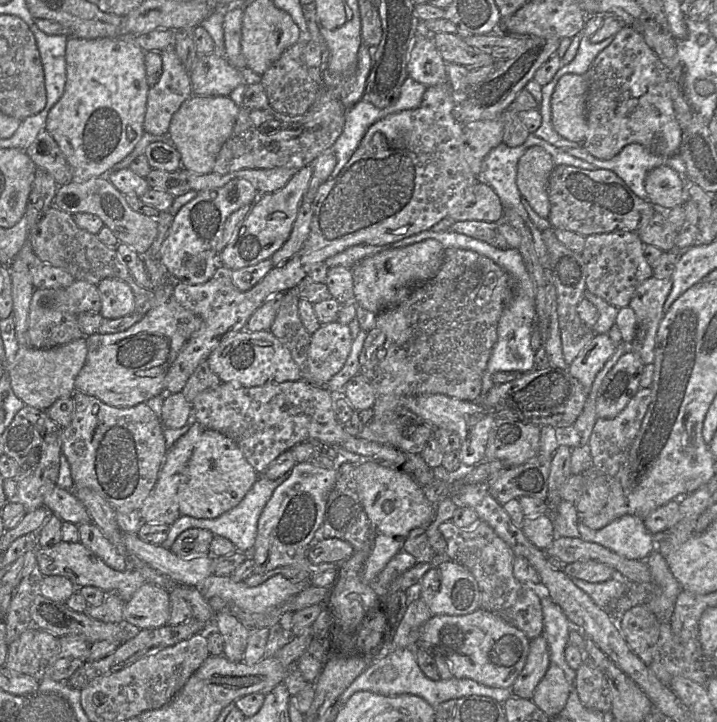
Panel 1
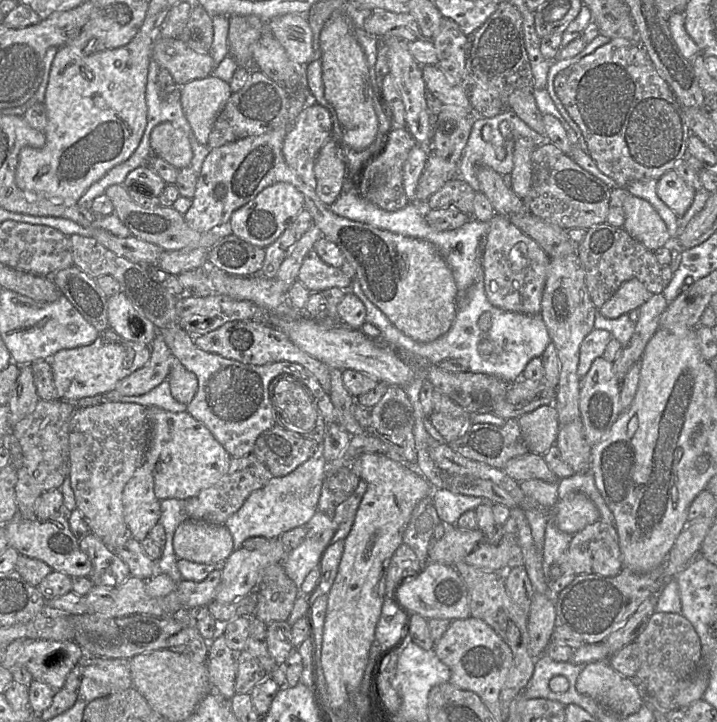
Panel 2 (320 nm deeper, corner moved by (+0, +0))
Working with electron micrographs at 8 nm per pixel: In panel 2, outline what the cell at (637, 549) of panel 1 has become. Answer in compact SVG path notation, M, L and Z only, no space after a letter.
M575 473L572 476L558 480L558 500L564 498L570 492L581 492L590 498L599 510L599 520L615 527L615 519L611 510L595 486L593 474Z

